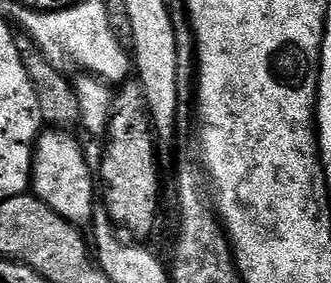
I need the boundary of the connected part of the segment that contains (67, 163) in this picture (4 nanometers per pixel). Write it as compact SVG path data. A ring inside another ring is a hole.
M47 128L40 133L35 143L35 160L31 167L33 193L53 212L65 216L65 220L76 224L90 223L93 218L91 205L97 202L97 182L93 177L93 166L87 163L77 139L63 128Z

